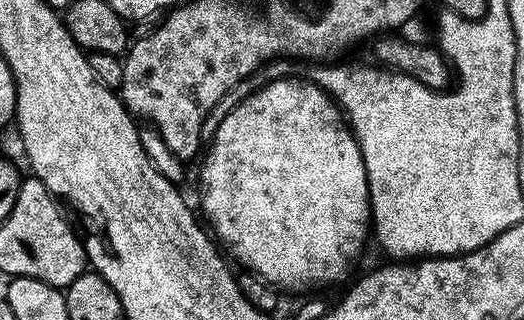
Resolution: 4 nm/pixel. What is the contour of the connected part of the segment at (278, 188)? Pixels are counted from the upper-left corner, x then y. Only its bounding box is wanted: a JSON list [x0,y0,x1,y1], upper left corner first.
[199,80,371,291]

